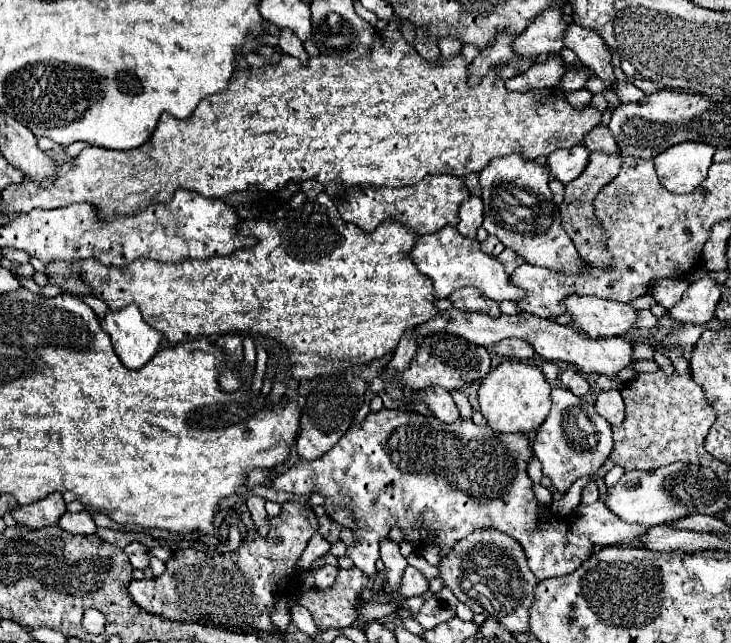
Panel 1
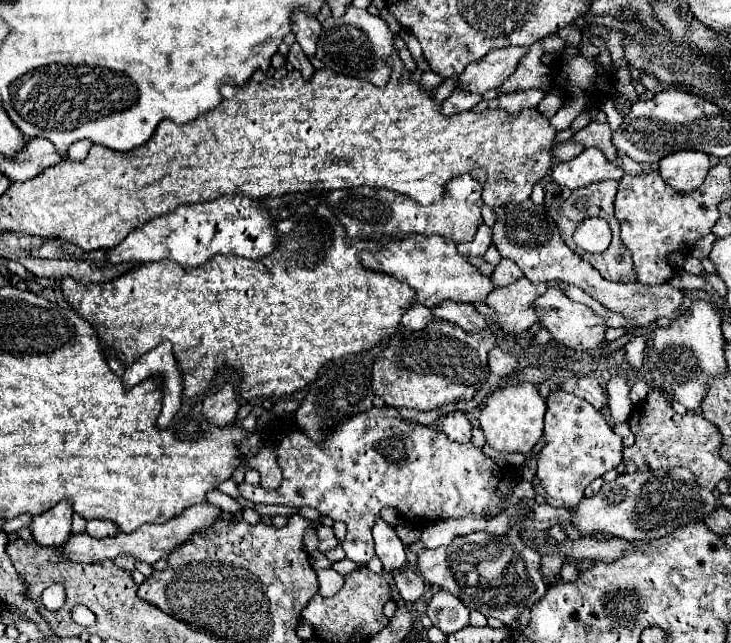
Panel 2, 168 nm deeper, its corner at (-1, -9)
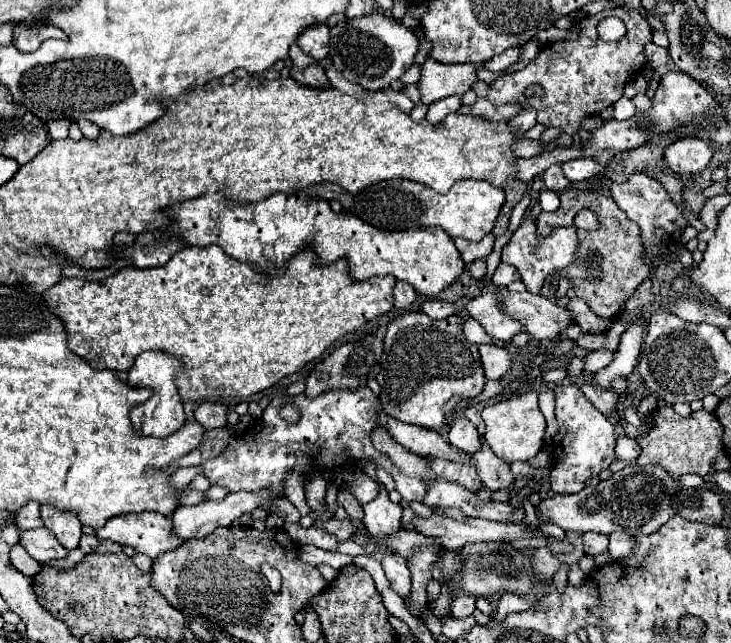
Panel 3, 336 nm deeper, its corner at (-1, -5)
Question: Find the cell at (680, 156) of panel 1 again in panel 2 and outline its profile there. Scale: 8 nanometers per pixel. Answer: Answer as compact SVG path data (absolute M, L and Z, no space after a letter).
M678 151L666 155L658 165L660 165L660 177L674 191L692 193L702 185L710 169L710 157L700 151Z

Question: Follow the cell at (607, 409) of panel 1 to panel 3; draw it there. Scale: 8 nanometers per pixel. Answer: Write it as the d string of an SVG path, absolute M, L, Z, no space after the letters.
M622 435L616 441L616 459L622 459L626 463L634 463L640 457L640 447L634 439Z

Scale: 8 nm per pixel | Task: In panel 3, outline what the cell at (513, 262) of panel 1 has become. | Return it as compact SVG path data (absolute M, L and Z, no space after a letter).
M500 263L492 277L492 283L494 283L494 287L506 287L508 283L512 283L516 279L520 279L520 273L516 271L516 267L512 267L508 263Z

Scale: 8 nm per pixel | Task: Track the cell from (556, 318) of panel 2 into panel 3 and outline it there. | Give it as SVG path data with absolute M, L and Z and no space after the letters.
M504 287L498 289L498 301L506 311L506 315L520 321L524 333L528 333L538 341L558 339L560 331L574 321L568 315L568 311L564 307L558 307L552 299L542 295L532 295L528 291L514 293Z

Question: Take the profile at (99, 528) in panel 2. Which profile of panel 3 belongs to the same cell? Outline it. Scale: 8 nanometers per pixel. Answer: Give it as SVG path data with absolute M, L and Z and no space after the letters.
M138 513L112 517L102 529L96 531L100 539L112 539L120 545L130 545L138 553L156 559L164 551L180 547L184 539L172 535L172 517L160 513Z

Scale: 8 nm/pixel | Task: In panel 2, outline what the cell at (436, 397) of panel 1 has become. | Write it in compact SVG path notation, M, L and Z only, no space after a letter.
M454 411L454 413L448 413L446 417L444 417L444 433L446 433L446 437L450 439L450 441L456 441L456 443L466 443L466 441L470 441L470 437L472 437L472 425L470 425L470 421L468 421L468 417L464 415L464 413L460 413L460 411Z

